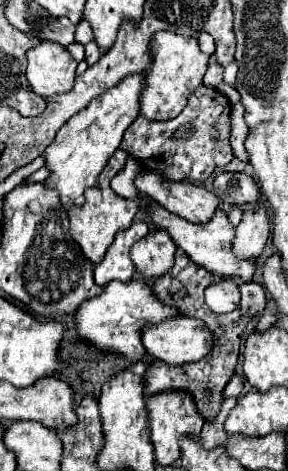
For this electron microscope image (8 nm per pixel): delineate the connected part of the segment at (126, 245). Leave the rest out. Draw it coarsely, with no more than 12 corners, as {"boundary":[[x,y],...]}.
{"boundary":[[144,221],[117,233],[95,265],[103,287],[113,279],[131,281],[135,267],[129,249],[149,231]]}

